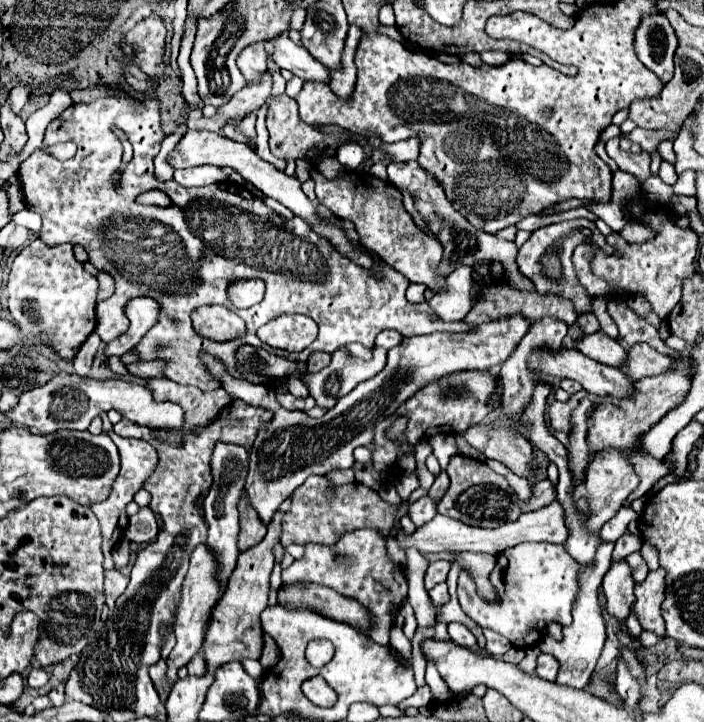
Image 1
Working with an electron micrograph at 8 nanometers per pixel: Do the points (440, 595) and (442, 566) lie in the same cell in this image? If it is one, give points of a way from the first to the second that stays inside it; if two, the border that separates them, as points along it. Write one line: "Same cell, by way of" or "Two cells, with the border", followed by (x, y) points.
Two cells, with the border (428, 590), (435, 588), (437, 584), (445, 582)

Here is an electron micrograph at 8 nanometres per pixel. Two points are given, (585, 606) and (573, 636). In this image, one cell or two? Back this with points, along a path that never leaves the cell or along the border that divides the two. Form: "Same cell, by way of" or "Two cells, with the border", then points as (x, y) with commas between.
Same cell, by way of (579, 621)

